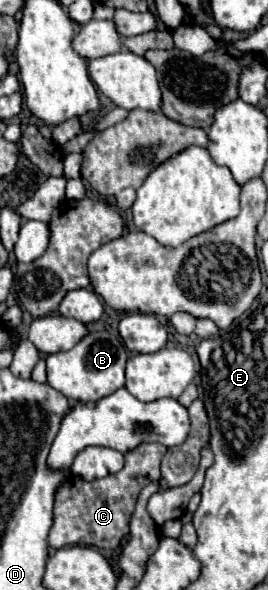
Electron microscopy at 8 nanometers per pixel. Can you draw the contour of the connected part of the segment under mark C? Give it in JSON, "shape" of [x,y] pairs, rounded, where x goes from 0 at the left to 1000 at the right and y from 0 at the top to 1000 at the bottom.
{"shape":[[[537,749],[463,769],[470,786],[433,803],[343,817],[321,817],[299,807],[261,803],[209,834],[201,888],[179,905],[179,922],[194,929],[231,929],[261,922],[351,925],[381,932],[440,929],[448,915],[478,905],[478,888],[522,831],[567,814],[597,814],[597,783],[619,763],[627,759],[612,753]]]}

